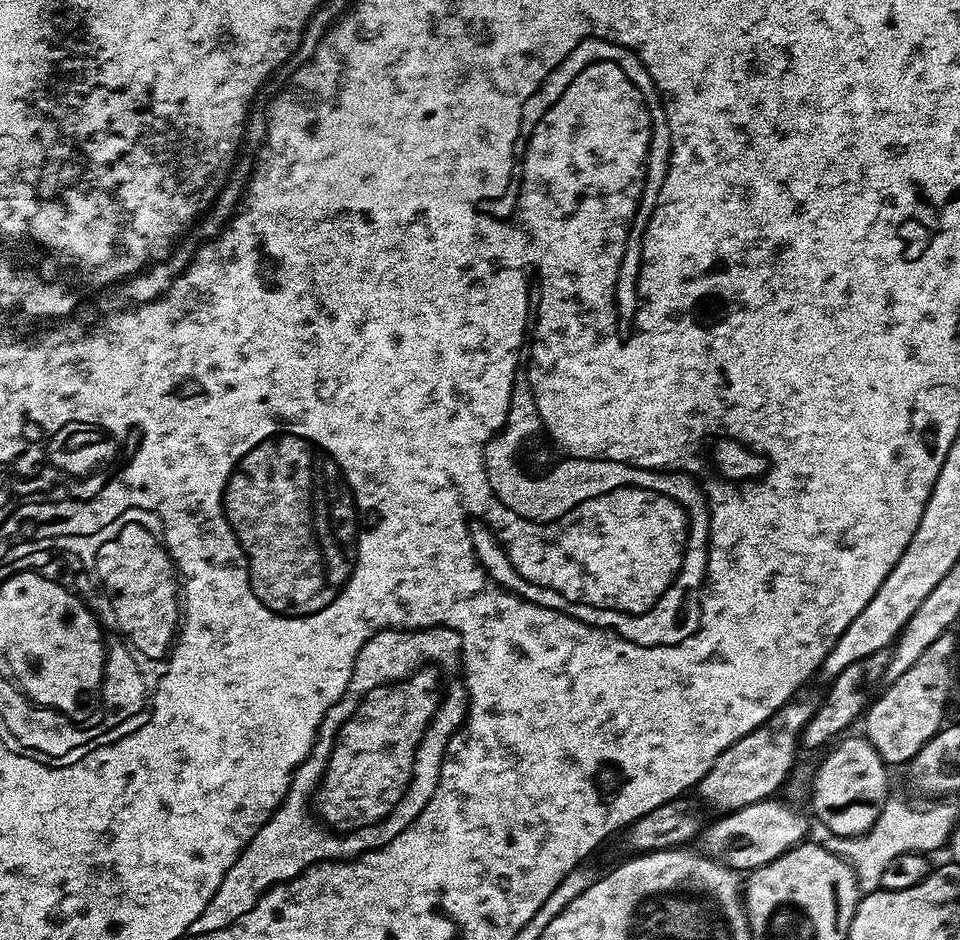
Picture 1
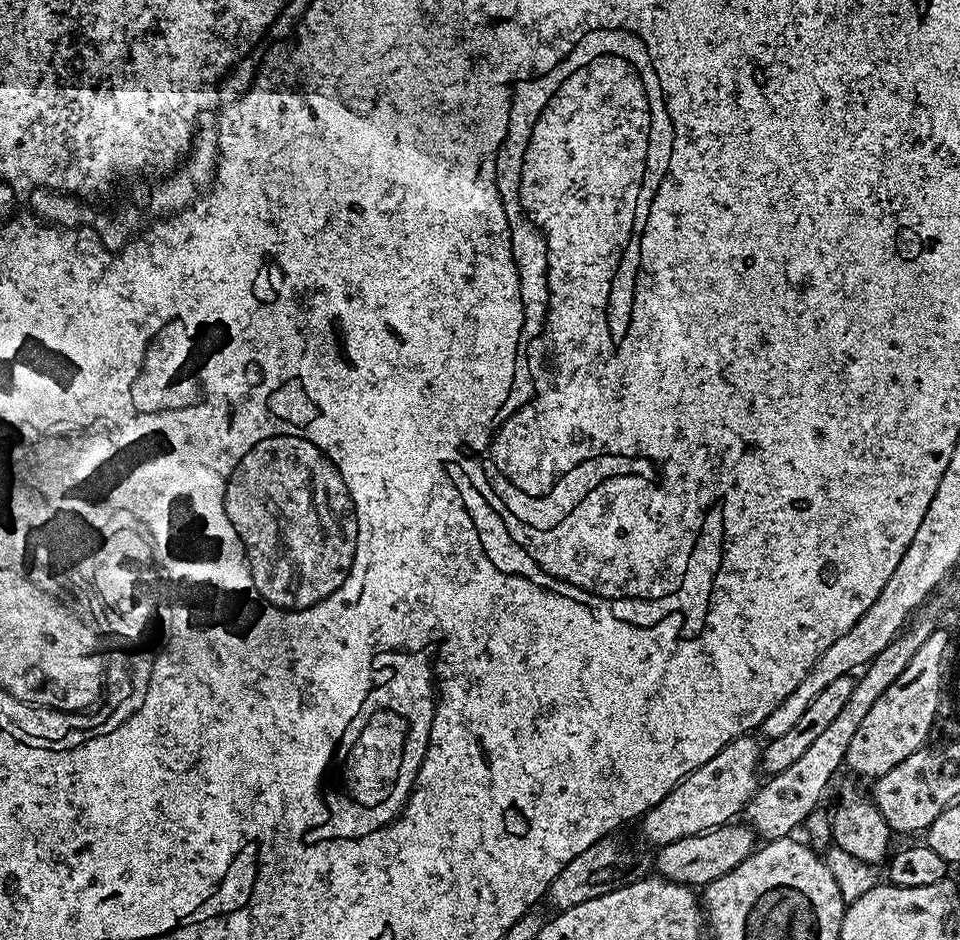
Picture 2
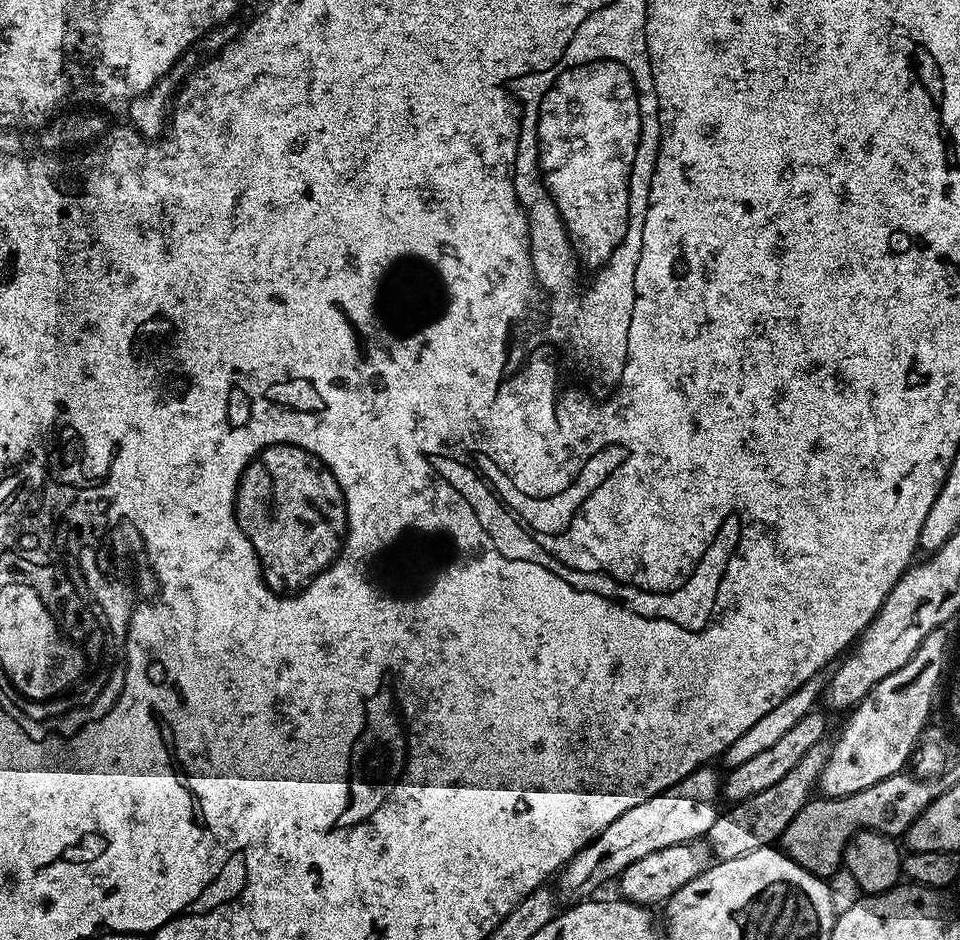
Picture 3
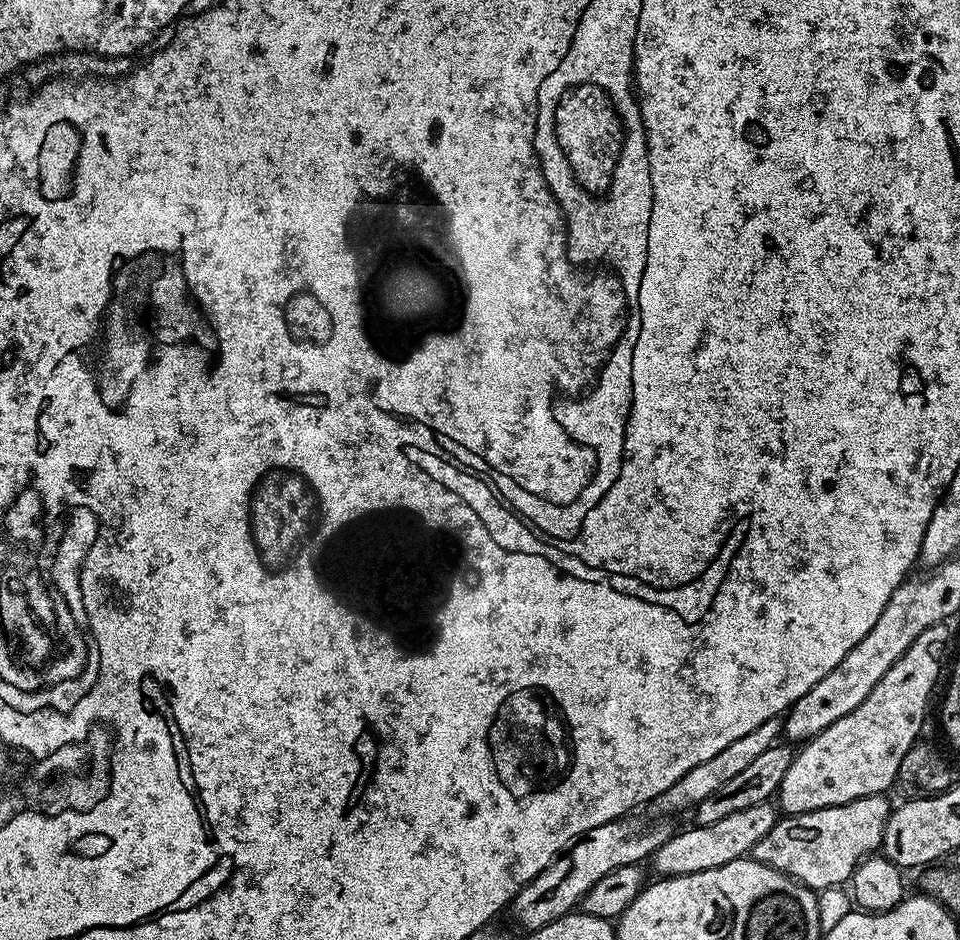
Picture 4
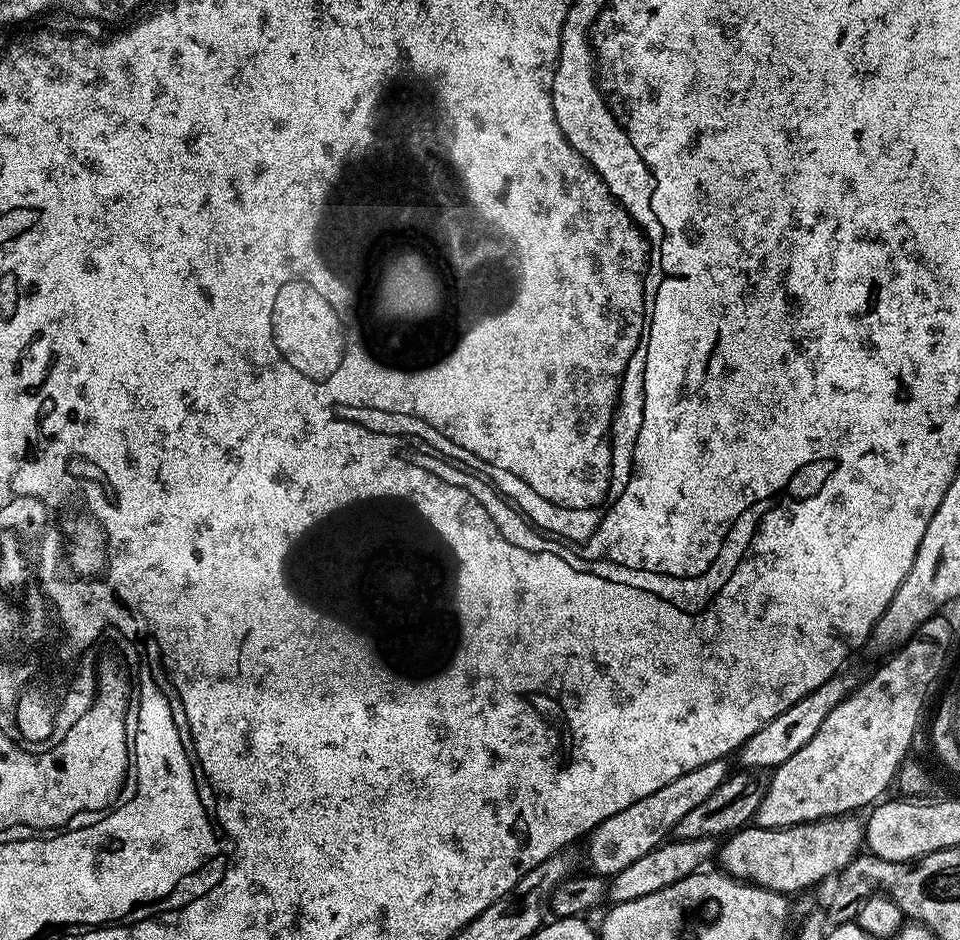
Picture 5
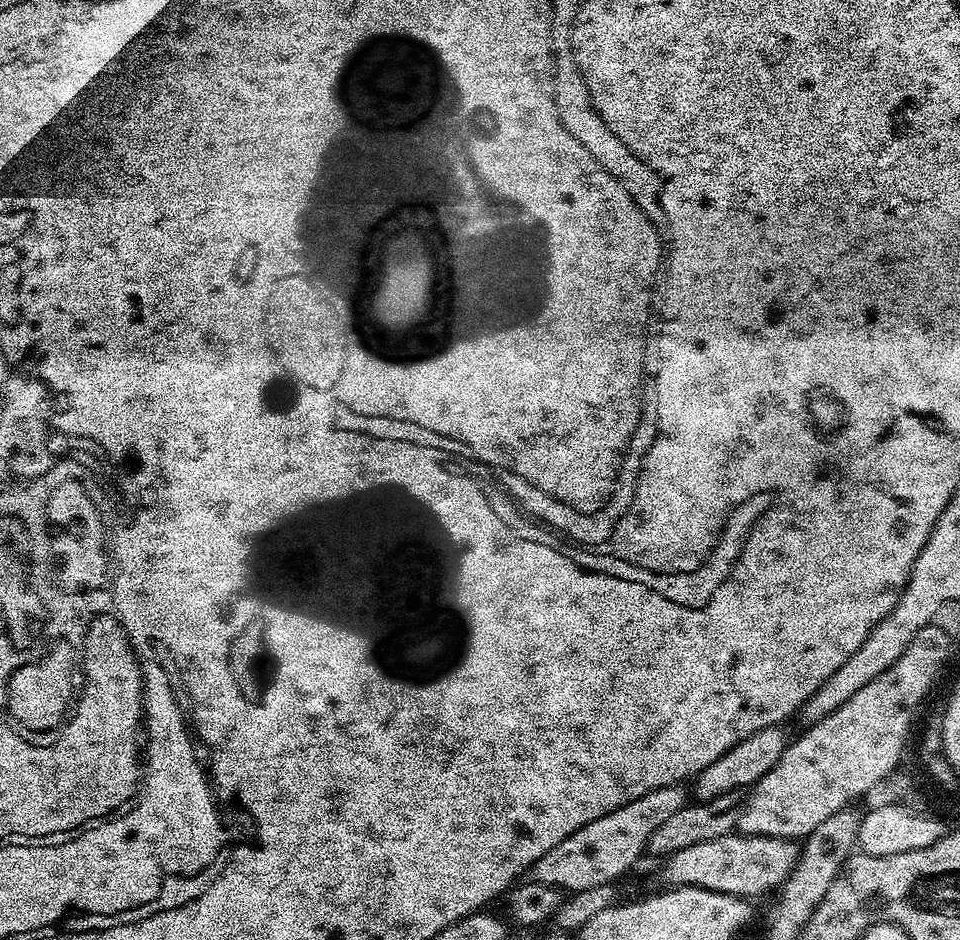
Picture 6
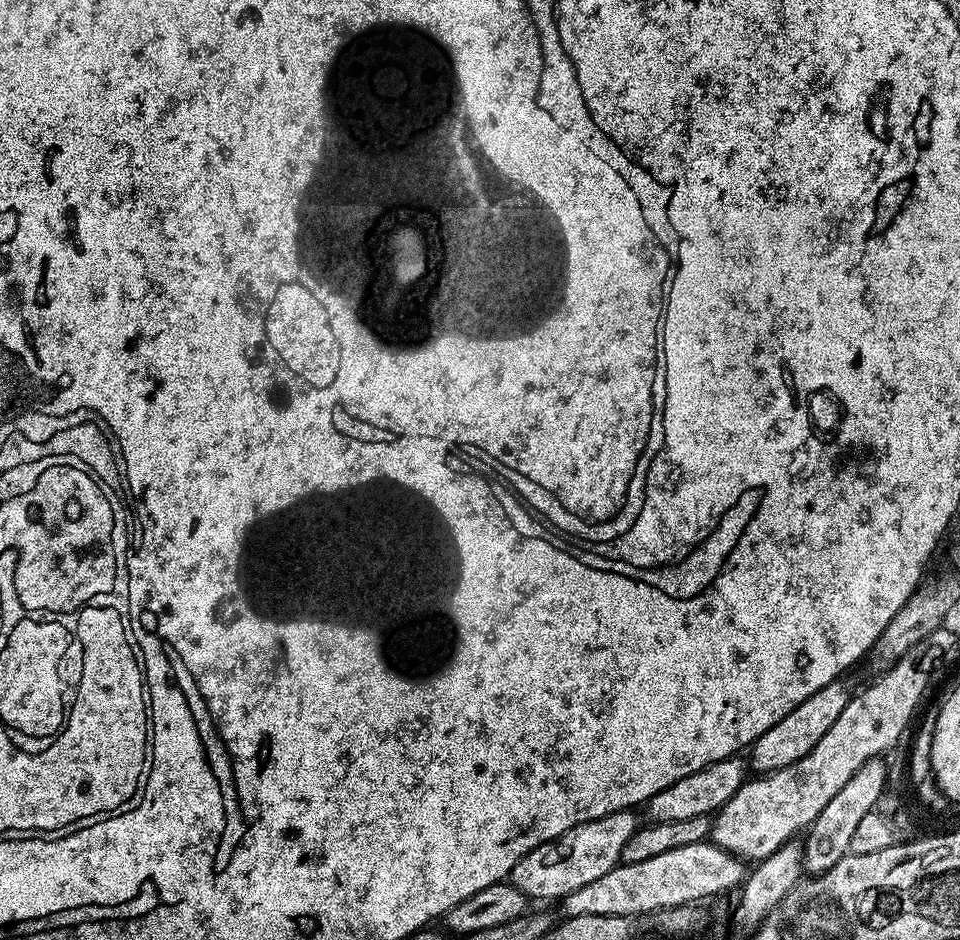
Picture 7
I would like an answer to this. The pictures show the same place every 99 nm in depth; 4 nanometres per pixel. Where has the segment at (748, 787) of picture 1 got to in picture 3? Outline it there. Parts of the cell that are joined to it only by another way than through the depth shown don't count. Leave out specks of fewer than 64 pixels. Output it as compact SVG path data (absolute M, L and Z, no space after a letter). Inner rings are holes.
M712 766L696 768L662 794L654 794L654 798L646 798L642 806L626 810L622 818L614 818L606 830L602 830L591 844L560 869L554 880L555 895L565 905L571 906L599 893L596 891L607 880L615 881L630 862L638 862L638 858L646 858L646 854L654 854L654 850L666 850L666 846L690 844L707 837L718 815L716 799L719 801L721 796L721 773L716 773Z

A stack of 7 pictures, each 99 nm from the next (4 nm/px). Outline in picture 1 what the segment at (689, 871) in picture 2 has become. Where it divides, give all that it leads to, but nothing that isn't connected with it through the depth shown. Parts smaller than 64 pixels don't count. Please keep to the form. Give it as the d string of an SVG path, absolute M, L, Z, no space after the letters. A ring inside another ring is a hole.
M780 798L759 800L750 806L717 815L716 821L713 824L711 821L701 831L698 844L707 855L725 864L727 868L735 868L741 874L748 874L774 862L796 845L805 843L807 836L804 835L808 832L809 820L805 816L798 809L783 804Z

